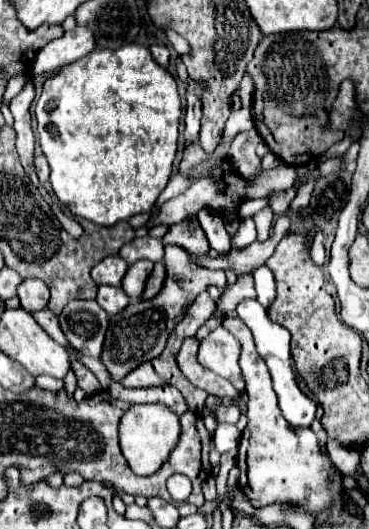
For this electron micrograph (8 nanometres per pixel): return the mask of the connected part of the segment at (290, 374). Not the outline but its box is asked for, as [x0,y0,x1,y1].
[236,299,316,427]

